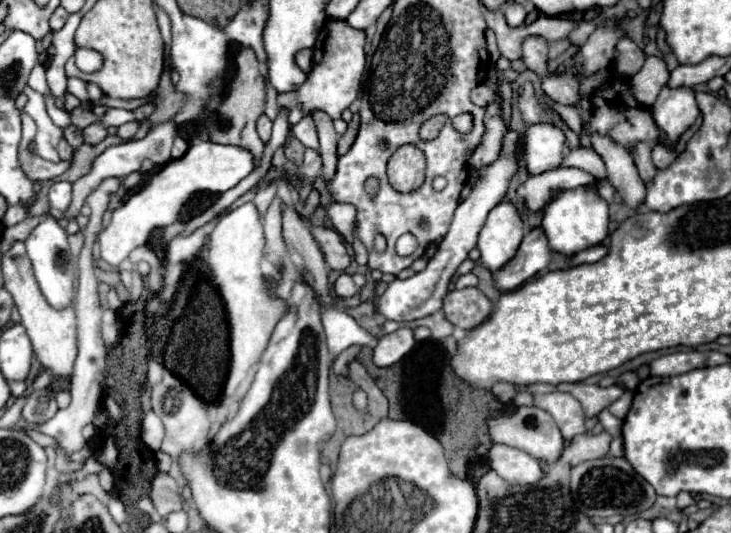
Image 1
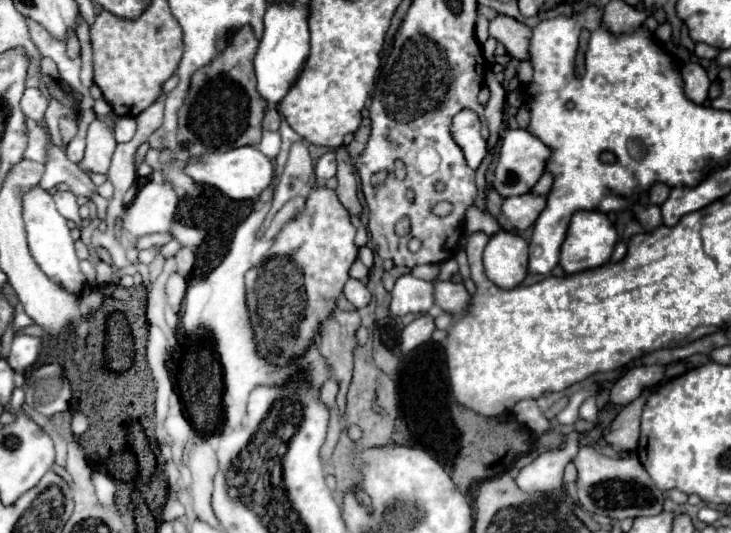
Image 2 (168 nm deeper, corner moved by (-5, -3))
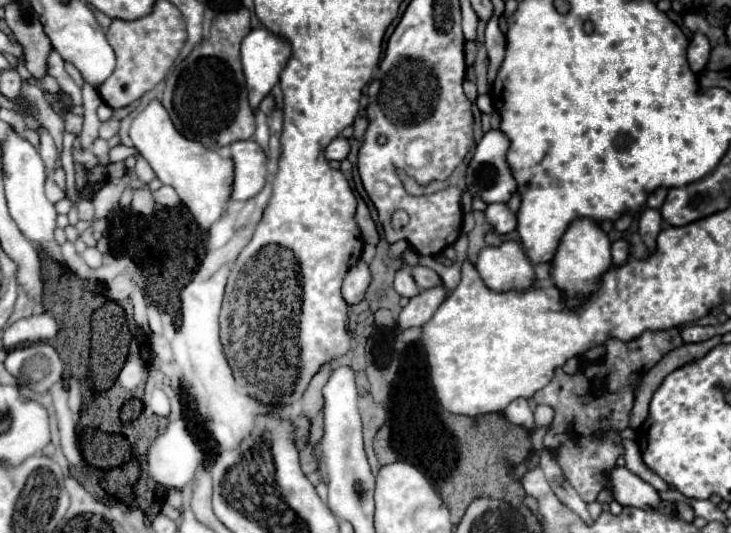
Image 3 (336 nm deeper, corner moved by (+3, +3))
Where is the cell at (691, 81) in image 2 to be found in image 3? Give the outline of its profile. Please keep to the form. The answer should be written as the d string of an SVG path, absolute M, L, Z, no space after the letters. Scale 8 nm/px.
M696 32L692 36L690 48L688 48L688 62L690 62L692 72L698 74L706 66L708 58L710 58L710 40L704 34Z

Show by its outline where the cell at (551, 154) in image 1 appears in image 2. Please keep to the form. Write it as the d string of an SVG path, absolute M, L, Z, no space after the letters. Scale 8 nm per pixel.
M506 130L502 136L500 150L498 150L494 188L504 198L530 192L534 184L540 180L540 176L546 172L546 162L550 156L552 156L552 148L546 146L538 136L530 134L528 130Z

